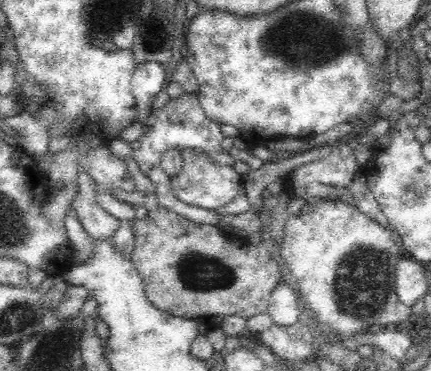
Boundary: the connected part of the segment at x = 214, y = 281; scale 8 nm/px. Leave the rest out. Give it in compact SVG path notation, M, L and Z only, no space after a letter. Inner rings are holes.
M160 205L148 211L148 215L144 218L135 218L131 222L131 227L134 231L135 247L129 257L129 260L133 263L133 266L141 276L143 289L145 290L146 296L148 297L148 300L156 306L156 308L163 311L168 311L174 318L184 317L187 319L192 319L198 323L205 324L211 330L212 328L219 328L220 320L231 314L237 314L247 319L255 314L266 313L267 308L269 307L269 300L270 296L272 296L272 292L276 290L276 286L279 286L284 282L284 277L286 274L285 269L281 267L279 260L276 260L275 253L272 252L270 245L261 240L259 242L250 241L233 231L227 232L222 226L212 226L211 224L198 224L196 222L192 222L185 216L180 216L180 214L174 212L173 210L168 210Z

